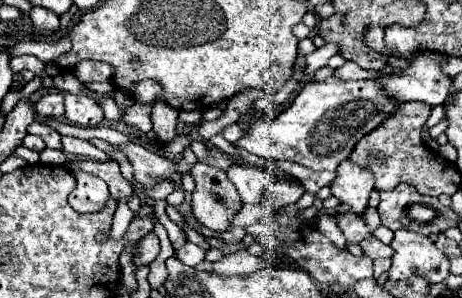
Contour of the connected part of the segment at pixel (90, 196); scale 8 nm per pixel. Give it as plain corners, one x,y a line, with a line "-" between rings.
69,167
73,177
77,179
77,187
71,193
71,207
77,213
95,213
95,211
103,211
103,207
107,205
109,199
109,187
103,179
81,171
81,169
73,169

